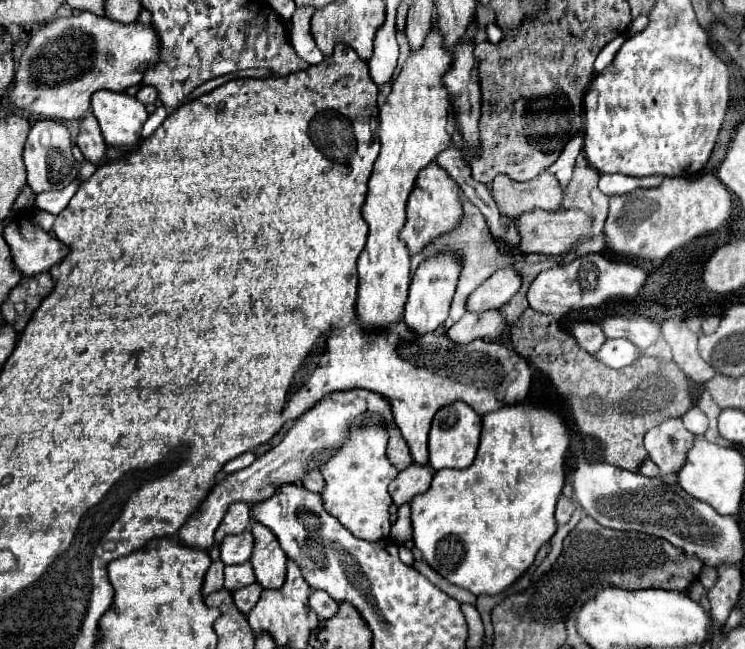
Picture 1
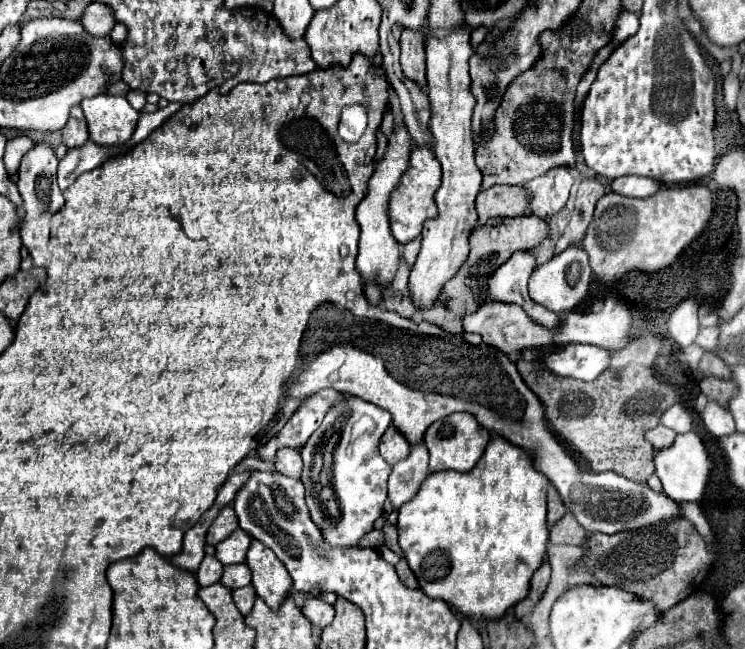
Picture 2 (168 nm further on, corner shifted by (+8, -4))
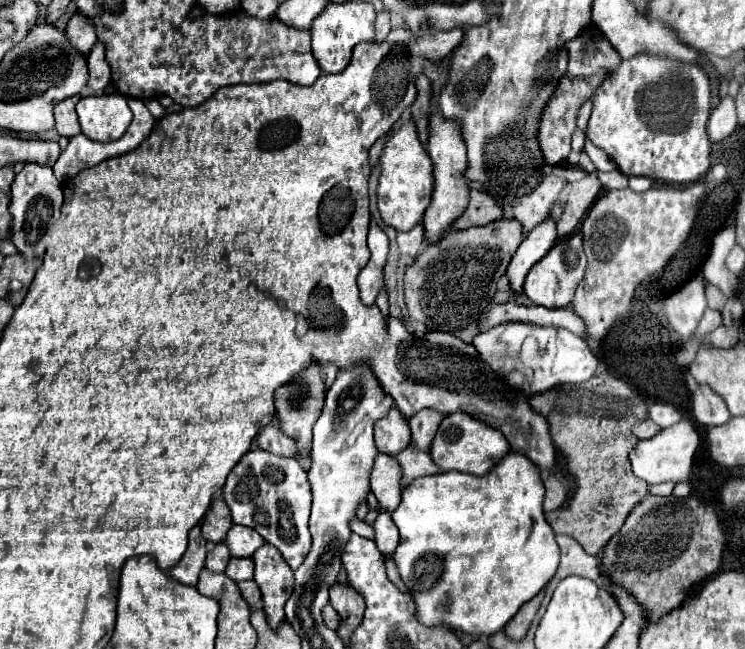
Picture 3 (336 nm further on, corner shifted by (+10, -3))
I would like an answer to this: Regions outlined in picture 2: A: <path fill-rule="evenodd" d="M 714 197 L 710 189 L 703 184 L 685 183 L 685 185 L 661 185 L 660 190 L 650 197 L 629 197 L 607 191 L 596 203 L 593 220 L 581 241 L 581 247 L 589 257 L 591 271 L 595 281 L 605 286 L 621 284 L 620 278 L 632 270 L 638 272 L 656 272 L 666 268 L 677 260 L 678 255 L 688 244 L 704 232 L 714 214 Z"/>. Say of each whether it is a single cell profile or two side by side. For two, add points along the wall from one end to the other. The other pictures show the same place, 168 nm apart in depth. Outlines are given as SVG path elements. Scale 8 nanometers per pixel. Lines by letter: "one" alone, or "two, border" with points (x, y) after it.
A: one

